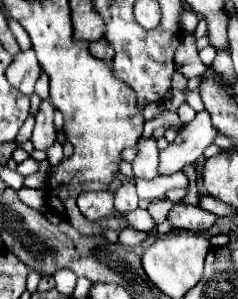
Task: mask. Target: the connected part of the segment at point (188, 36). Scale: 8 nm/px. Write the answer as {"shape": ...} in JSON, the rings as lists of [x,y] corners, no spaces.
{"shape":[[[184,32],[181,37],[180,46],[174,54],[174,63],[176,71],[182,73],[184,77],[192,79],[192,77],[200,77],[204,75],[206,65],[200,61],[198,51],[196,51],[196,41],[192,37],[192,33]]]}

